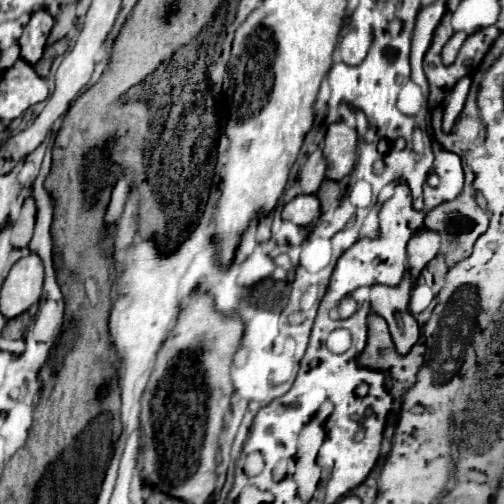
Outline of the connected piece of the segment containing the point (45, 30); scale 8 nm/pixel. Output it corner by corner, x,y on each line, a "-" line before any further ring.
38,10
32,14
30,22
26,24
22,36
20,36
20,58
28,64
36,64
42,58
46,38
54,26
54,18
46,10

